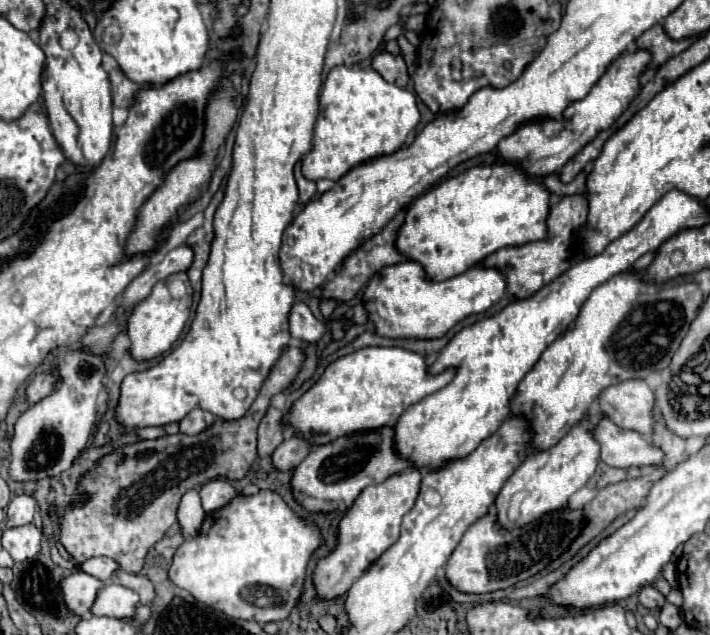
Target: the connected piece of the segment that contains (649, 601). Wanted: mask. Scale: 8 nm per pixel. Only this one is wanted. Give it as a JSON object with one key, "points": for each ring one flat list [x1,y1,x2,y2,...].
{"points":[[644,586,644,588,640,590,638,598,640,598,640,604,642,604,644,608,648,608,648,610,660,610,660,608,666,604,666,596,660,594,660,592,658,592,656,588,652,588,652,586]]}

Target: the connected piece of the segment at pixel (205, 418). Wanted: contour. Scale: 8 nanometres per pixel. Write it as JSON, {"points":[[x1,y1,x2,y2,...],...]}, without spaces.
{"points":[[196,408,196,410,188,412,180,420,180,432,184,432,184,434,196,434,196,432,202,432,212,422,214,422,214,416,210,412]]}

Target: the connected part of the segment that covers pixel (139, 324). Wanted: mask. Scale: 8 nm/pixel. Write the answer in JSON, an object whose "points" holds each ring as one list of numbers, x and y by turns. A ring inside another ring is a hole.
{"points":[[186,272,176,273,166,280,160,280,160,284,156,284,156,288,148,296,148,300,144,300,144,304,140,304,140,308,136,308,136,312,132,312,132,320,128,320,132,356,140,358,140,360,150,360,150,358,156,358,156,356,164,354,166,350,170,350,172,344,182,334,184,324,188,321,190,304,192,304,192,288,188,284]]}

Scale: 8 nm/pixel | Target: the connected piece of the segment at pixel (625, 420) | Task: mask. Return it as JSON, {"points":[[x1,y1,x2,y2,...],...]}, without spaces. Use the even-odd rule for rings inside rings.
{"points":[[626,380,608,386,598,396,598,406,606,418,626,430,652,434,654,430,654,392,644,380]]}

